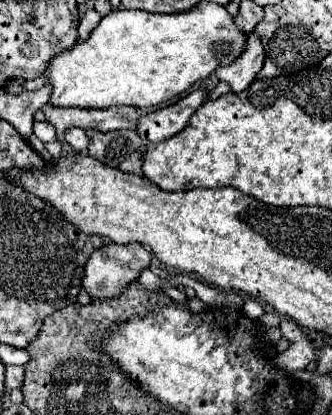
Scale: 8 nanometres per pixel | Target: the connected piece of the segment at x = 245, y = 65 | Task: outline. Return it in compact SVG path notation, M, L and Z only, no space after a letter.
M251 33L243 55L239 59L235 59L229 67L219 67L215 71L215 75L219 81L227 83L233 93L241 93L255 81L257 73L263 67L263 59L265 59L265 53L263 53L259 35Z

